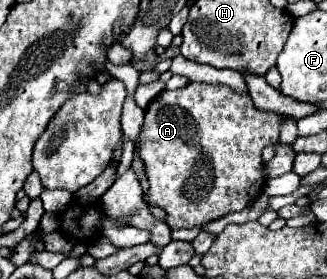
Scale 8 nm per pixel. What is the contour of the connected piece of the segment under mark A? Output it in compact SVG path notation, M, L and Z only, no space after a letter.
M189 83L175 91L163 91L147 109L139 135L139 157L147 169L149 189L145 201L165 211L169 229L203 227L205 223L245 209L265 187L261 151L279 141L279 125L287 115L255 109L249 93L239 93L227 85Z

